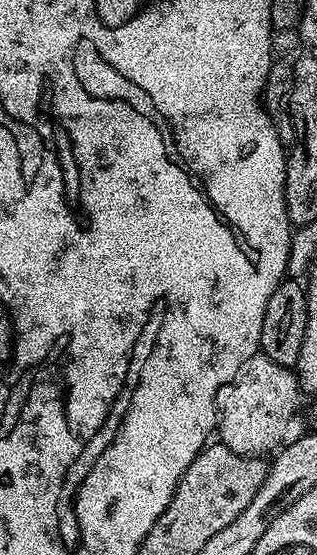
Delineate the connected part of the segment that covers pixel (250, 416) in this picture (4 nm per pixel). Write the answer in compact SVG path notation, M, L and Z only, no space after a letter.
M261 354L248 358L236 378L218 391L217 439L241 456L265 457L266 452L273 453L287 439L290 419L298 408L298 396L298 378L291 369Z

